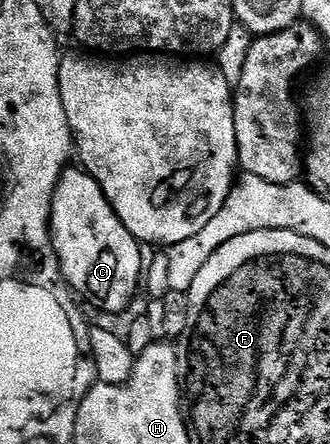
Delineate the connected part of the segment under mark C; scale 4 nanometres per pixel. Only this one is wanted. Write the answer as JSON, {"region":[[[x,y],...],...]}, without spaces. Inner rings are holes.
{"region":[[[65,168],[60,173],[56,191],[52,197],[52,243],[58,256],[58,264],[65,282],[77,295],[85,294],[92,306],[108,314],[120,314],[132,302],[136,289],[141,289],[142,275],[146,270],[146,258],[140,255],[141,243],[126,229],[114,208],[106,200],[102,188],[83,168]]]}

